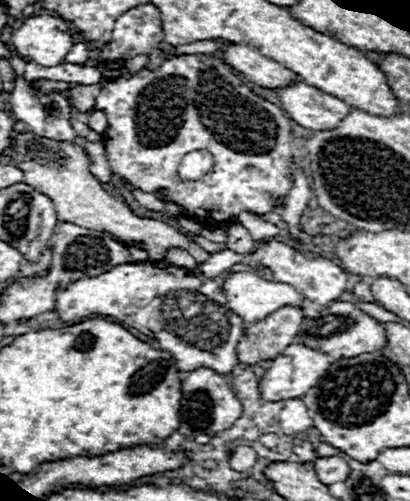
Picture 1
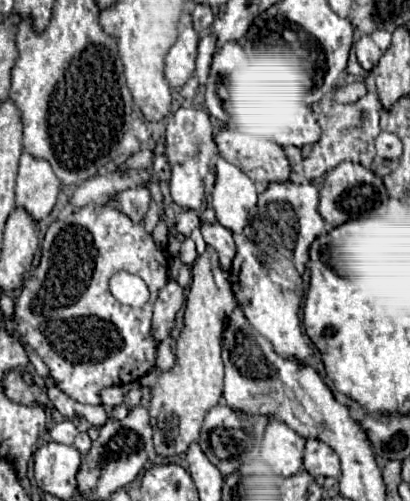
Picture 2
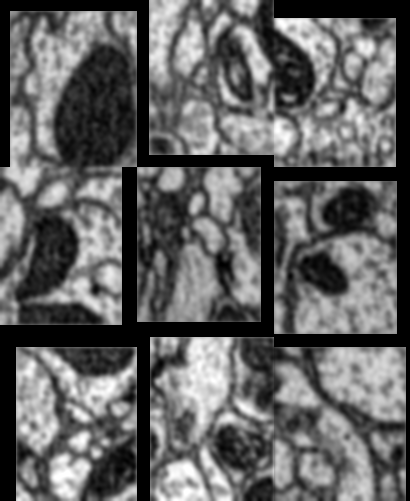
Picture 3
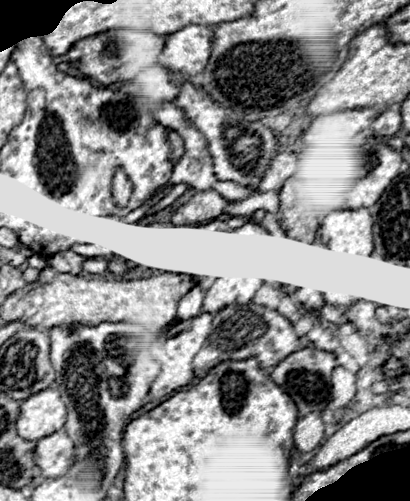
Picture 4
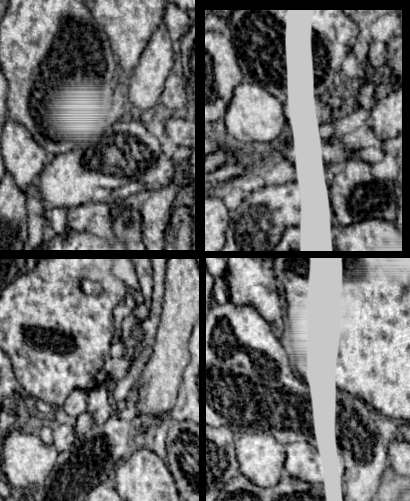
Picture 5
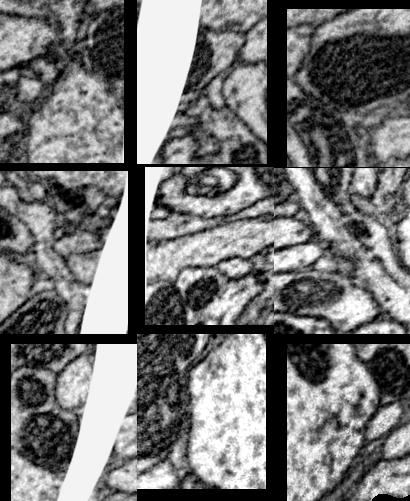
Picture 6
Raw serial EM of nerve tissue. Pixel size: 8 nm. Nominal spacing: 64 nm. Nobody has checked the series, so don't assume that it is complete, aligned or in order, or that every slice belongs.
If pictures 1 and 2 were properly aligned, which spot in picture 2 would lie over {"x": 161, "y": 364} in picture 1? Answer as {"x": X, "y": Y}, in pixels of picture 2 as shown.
{"x": 327, "y": 254}

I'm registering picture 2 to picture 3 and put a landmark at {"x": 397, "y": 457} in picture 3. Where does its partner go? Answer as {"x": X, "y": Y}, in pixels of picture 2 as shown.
{"x": 401, "y": 445}

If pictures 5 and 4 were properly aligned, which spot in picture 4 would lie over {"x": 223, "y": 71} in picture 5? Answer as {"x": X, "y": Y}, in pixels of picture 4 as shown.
{"x": 373, "y": 181}

